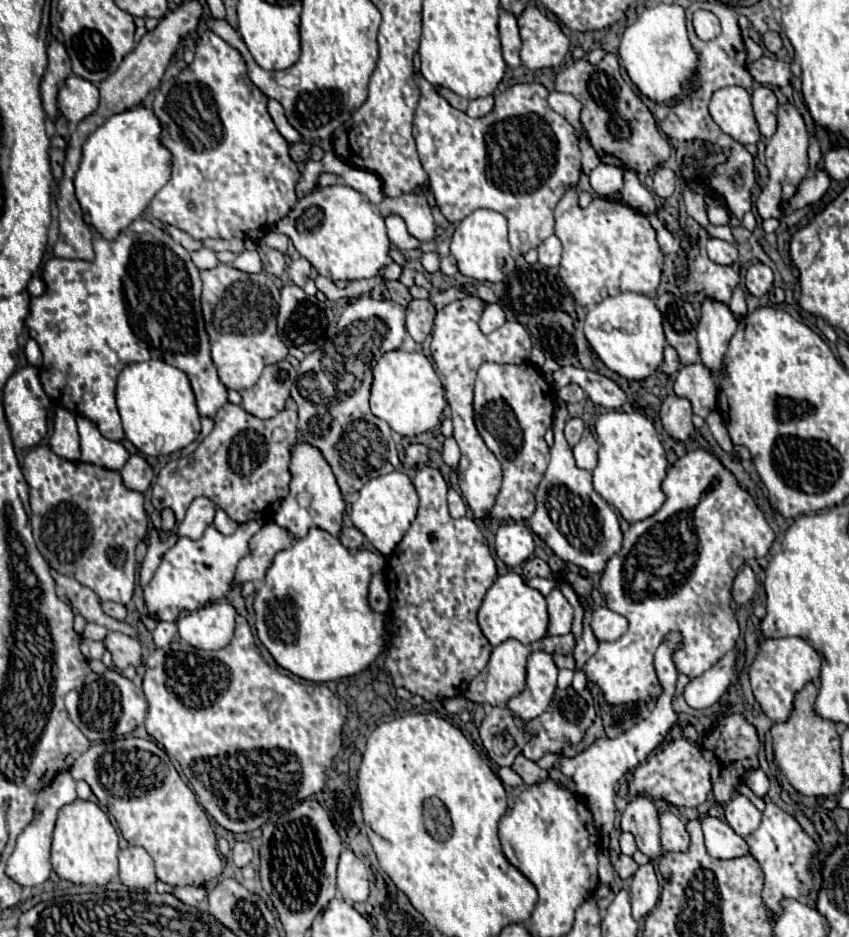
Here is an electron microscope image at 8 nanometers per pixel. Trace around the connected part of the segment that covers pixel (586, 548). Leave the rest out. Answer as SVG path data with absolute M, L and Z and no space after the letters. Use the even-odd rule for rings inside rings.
M558 402L554 420L554 448L548 470L536 490L536 510L530 516L530 528L552 548L552 552L568 564L576 564L586 572L600 574L606 568L610 554L616 554L622 546L620 518L606 504L600 494L594 494L592 474L574 464L572 448L568 446L562 430L566 418L566 406Z

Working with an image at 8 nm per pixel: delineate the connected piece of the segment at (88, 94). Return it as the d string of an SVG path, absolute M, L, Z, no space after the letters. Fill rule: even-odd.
M70 74L58 92L58 108L68 122L78 124L86 114L92 114L98 108L98 88L92 82Z

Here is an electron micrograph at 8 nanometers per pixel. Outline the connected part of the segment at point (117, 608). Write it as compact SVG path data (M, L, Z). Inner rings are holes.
M104 602L102 608L104 608L104 612L106 612L108 616L112 616L112 618L116 618L116 620L124 620L124 618L128 616L126 606L124 606L124 604L118 604L118 602Z

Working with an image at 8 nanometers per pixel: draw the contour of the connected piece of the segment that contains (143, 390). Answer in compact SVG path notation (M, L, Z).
M146 360L124 366L116 384L116 406L124 434L146 456L180 452L200 432L200 416L186 374L164 360Z

